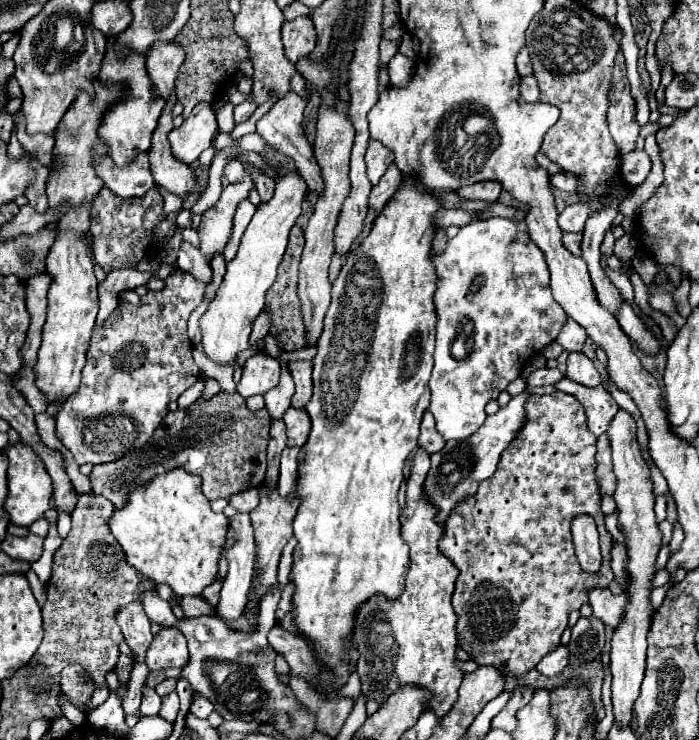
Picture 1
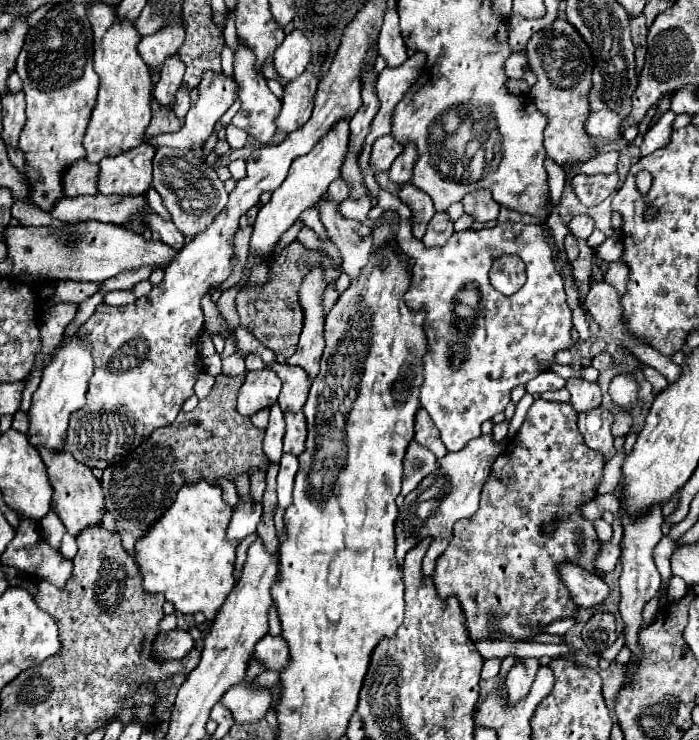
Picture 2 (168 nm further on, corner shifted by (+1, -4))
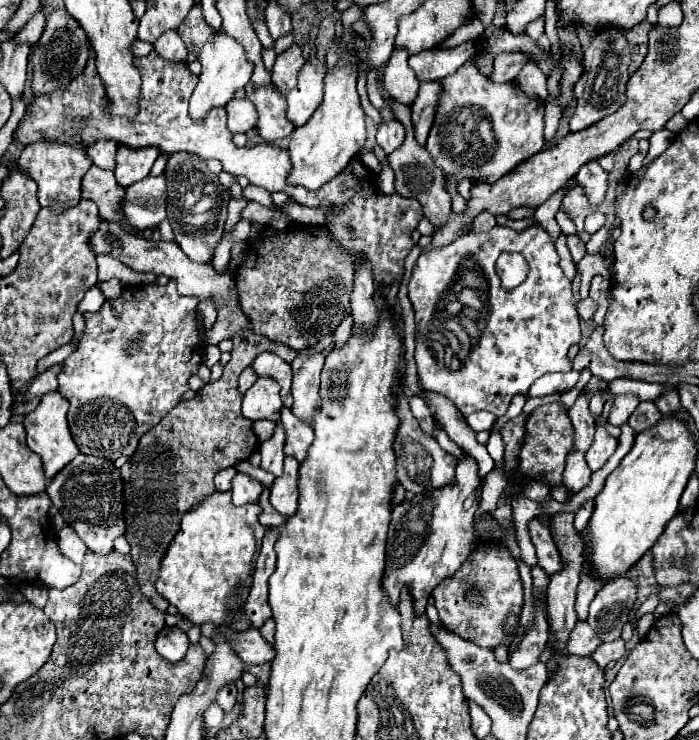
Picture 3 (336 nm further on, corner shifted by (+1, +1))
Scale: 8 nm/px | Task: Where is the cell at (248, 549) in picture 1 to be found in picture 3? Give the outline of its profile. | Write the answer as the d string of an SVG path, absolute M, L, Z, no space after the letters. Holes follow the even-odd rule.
M236 474L232 480L232 496L234 496L234 504L242 506L242 504L250 504L250 502L258 502L262 492L262 484L254 478L250 478L248 474Z

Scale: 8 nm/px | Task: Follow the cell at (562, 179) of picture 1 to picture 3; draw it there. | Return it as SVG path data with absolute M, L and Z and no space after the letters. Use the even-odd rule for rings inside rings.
M598 162L584 164L576 178L580 180L580 186L586 190L592 206L596 206L604 200L606 190L608 190L608 174L600 168Z

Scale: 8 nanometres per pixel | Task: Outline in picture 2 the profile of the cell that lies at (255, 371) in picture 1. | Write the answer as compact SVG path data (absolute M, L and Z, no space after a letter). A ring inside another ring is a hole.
M268 367L260 371L248 371L246 379L238 391L238 413L240 415L254 415L256 411L270 407L276 403L280 395L280 379Z

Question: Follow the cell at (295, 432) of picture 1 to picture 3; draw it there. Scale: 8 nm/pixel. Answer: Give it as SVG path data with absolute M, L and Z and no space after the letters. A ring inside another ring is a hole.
M282 408L282 426L286 432L286 444L284 444L284 454L296 458L298 462L304 462L308 448L314 440L314 430L310 424L302 422L292 414L290 408Z

